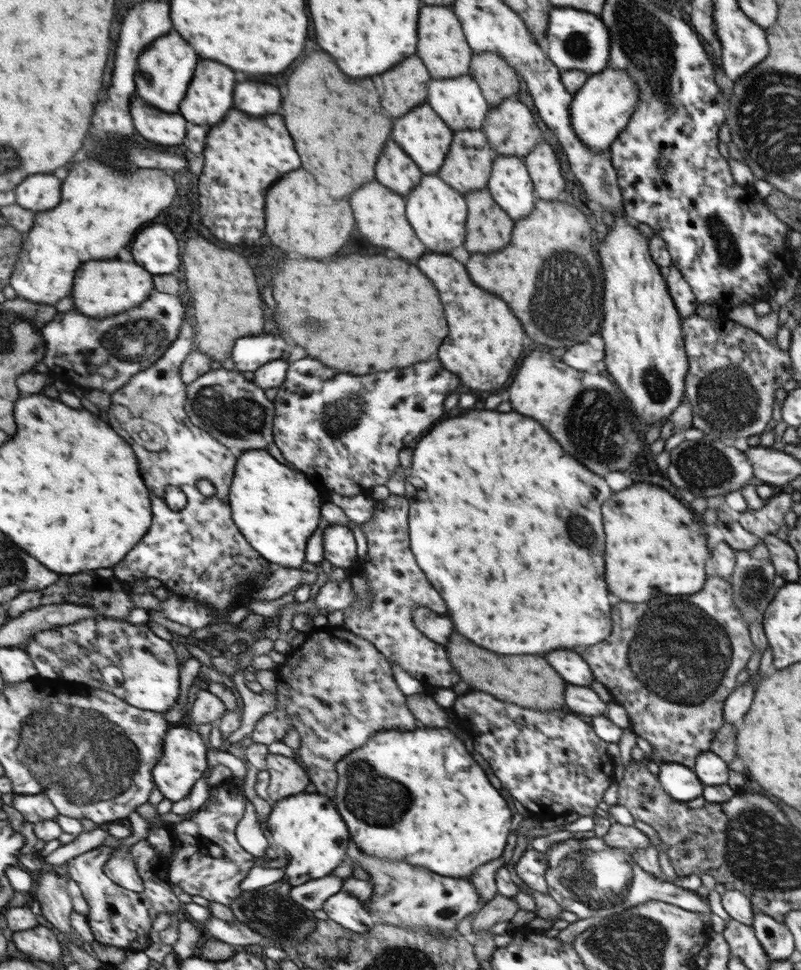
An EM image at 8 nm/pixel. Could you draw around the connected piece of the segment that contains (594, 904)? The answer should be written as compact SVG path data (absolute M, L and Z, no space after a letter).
M591 833L553 843L544 852L548 865L544 874L546 893L561 910L573 912L579 919L603 918L648 900L660 900L683 910L710 914L697 891L689 891L645 872L622 848L607 846L601 837Z

